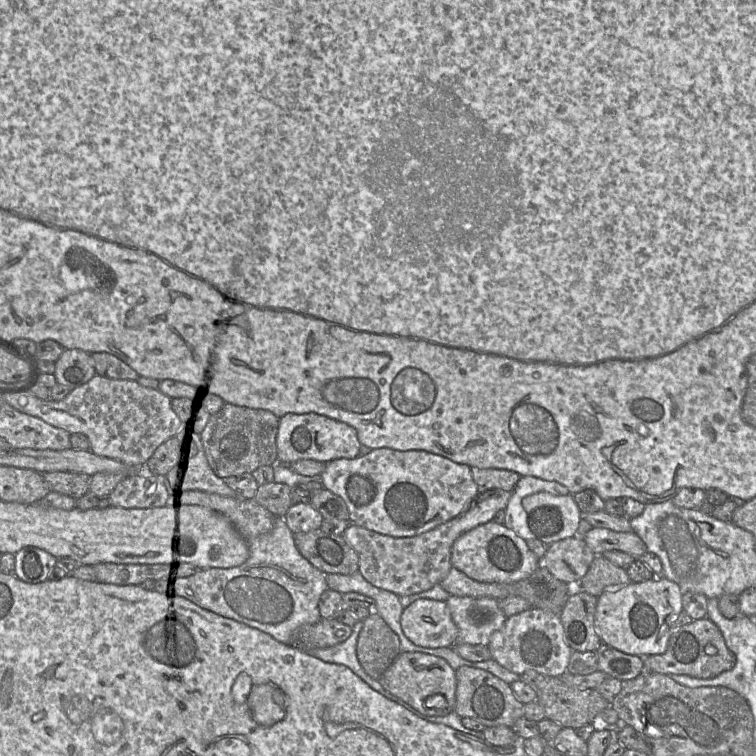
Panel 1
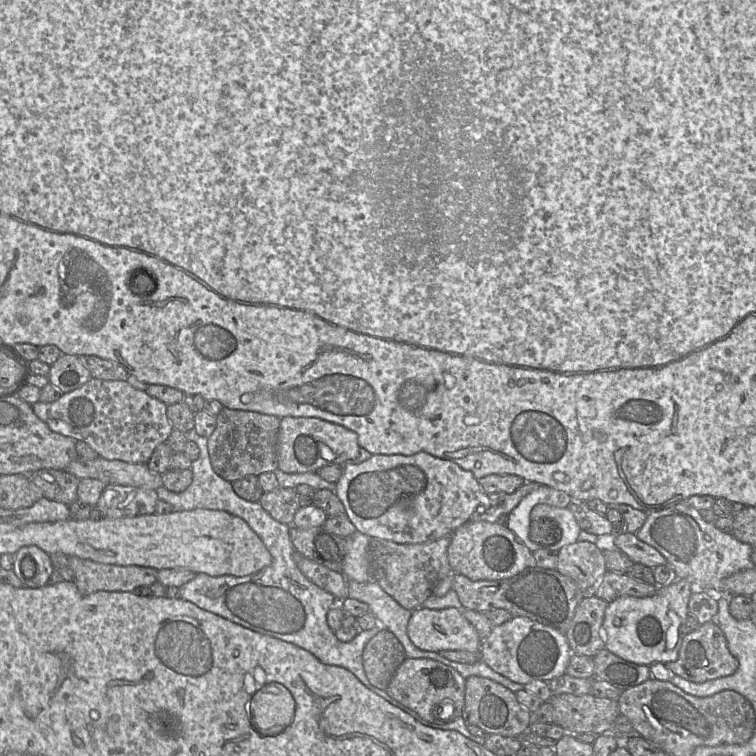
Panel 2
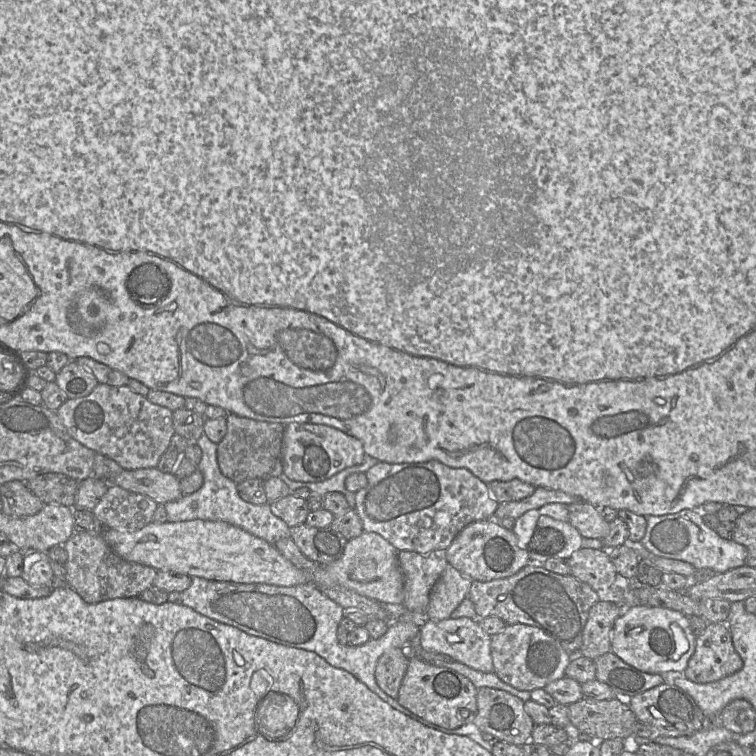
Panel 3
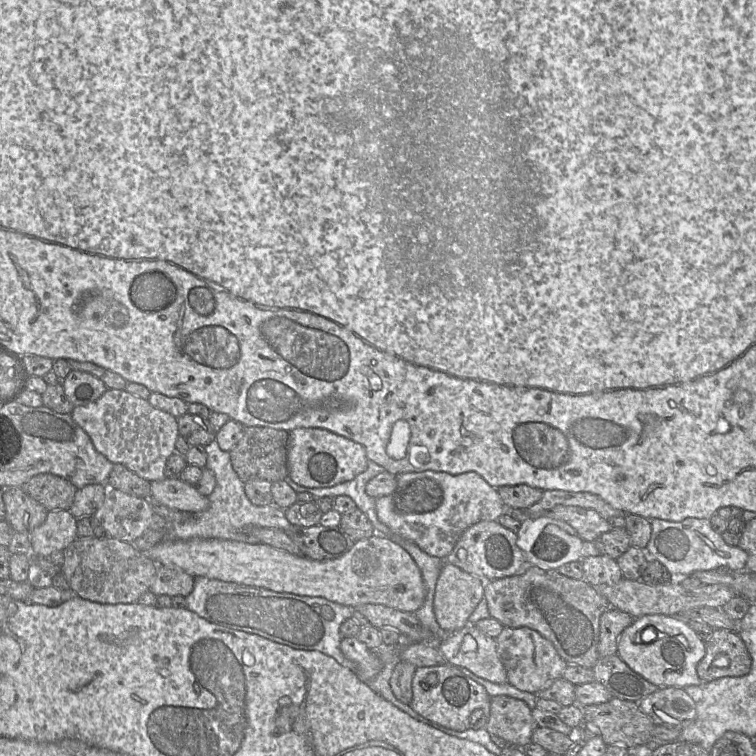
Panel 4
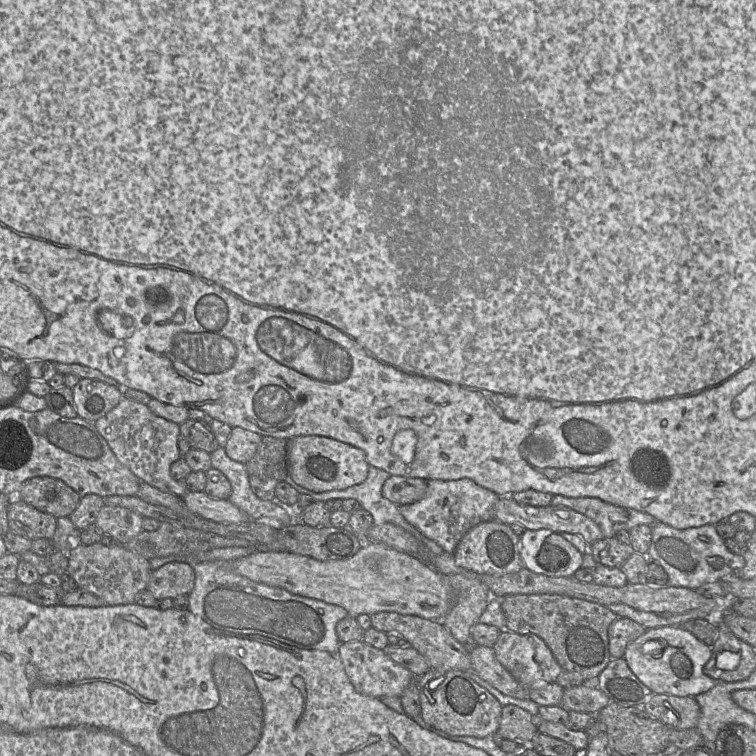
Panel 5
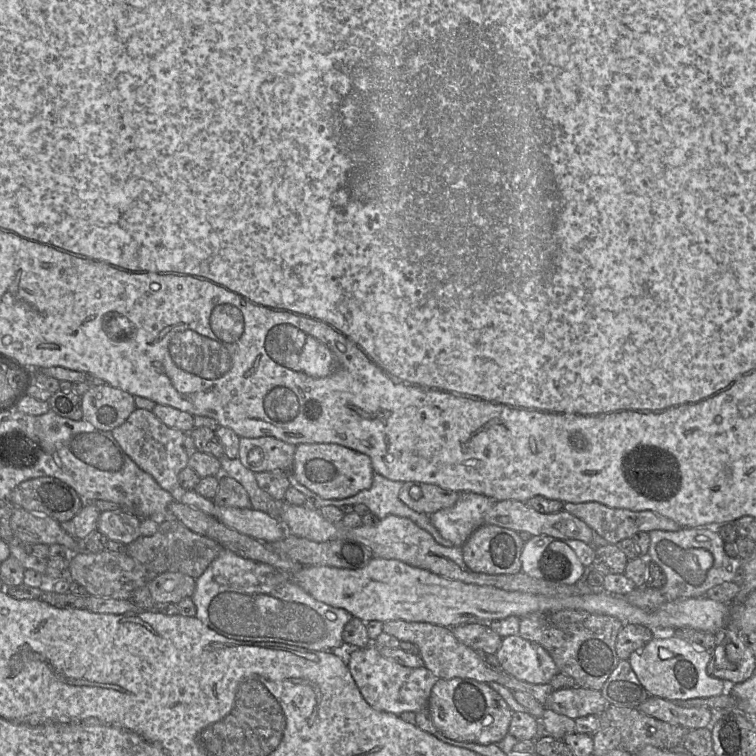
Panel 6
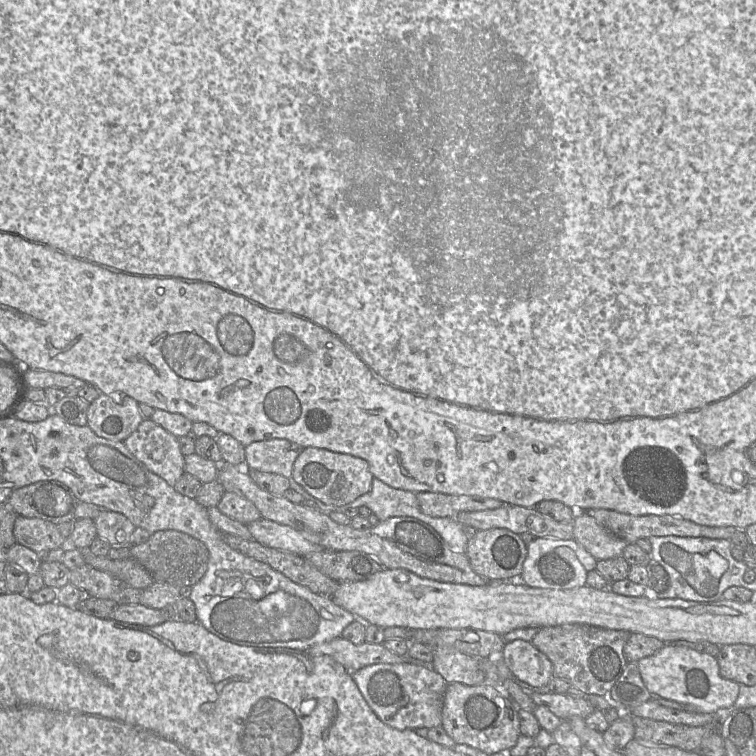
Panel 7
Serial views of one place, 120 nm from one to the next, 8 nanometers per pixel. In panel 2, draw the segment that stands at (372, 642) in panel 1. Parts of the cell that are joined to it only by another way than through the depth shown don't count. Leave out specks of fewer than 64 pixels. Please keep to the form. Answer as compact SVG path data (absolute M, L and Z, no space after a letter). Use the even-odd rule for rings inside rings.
M381 629L365 645L362 653L364 672L377 688L385 690L397 668L406 659L404 647L388 629Z

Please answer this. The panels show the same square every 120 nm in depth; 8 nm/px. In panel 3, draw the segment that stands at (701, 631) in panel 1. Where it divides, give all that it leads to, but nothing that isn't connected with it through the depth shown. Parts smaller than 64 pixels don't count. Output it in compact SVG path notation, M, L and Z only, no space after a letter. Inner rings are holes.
M710 623L702 634L696 637L696 647L683 672L685 678L695 683L710 683L737 673L743 667L743 660L736 652L731 633L726 623Z

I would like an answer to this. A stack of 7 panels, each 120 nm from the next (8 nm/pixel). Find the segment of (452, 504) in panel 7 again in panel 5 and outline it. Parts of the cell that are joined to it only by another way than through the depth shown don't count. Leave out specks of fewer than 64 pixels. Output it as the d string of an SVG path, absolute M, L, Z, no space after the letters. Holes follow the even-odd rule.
M391 475L383 484L382 495L398 506L419 501L427 490L427 481Z

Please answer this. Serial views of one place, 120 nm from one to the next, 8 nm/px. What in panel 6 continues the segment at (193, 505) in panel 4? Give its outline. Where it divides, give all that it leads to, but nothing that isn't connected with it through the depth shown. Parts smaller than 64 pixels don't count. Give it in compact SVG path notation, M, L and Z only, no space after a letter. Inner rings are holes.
M215 504L215 518L224 525L263 543L274 543L288 533L281 521L253 508L222 507Z

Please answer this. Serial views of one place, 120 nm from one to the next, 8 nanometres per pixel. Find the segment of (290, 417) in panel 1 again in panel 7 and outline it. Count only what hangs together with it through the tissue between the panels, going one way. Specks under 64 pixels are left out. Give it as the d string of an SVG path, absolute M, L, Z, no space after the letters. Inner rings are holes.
M308 447L302 451L294 463L293 478L324 504L343 506L368 493L372 489L374 476L368 462L362 458Z

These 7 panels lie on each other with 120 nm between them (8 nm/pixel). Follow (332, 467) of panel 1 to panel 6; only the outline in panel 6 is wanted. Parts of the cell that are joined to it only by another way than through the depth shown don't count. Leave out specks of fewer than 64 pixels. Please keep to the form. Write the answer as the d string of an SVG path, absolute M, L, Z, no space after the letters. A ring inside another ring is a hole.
M473 492L459 494L454 506L429 515L441 536L456 547L462 547L470 535L484 524L485 514L495 502Z

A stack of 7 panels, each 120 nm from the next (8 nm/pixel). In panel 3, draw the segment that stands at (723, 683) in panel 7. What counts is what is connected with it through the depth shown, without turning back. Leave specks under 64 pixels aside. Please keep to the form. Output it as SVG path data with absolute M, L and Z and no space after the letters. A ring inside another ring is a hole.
M635 605L623 609L611 633L611 651L628 665L650 674L684 672L696 647L688 617L668 608Z

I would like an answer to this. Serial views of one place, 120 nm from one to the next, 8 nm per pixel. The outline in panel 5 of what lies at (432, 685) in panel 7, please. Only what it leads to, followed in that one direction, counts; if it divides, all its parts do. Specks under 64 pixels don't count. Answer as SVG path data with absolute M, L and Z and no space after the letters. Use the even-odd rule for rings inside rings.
M363 640L340 643L336 654L354 688L365 696L377 699L384 696L400 697L415 679L412 672L390 659L384 650L375 648Z

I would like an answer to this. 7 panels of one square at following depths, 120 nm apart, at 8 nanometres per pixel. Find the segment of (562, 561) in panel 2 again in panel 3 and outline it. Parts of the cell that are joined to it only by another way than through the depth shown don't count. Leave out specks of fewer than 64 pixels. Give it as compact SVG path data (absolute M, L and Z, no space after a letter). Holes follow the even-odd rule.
M580 548L568 559L571 575L597 592L610 592L620 579L606 549Z

